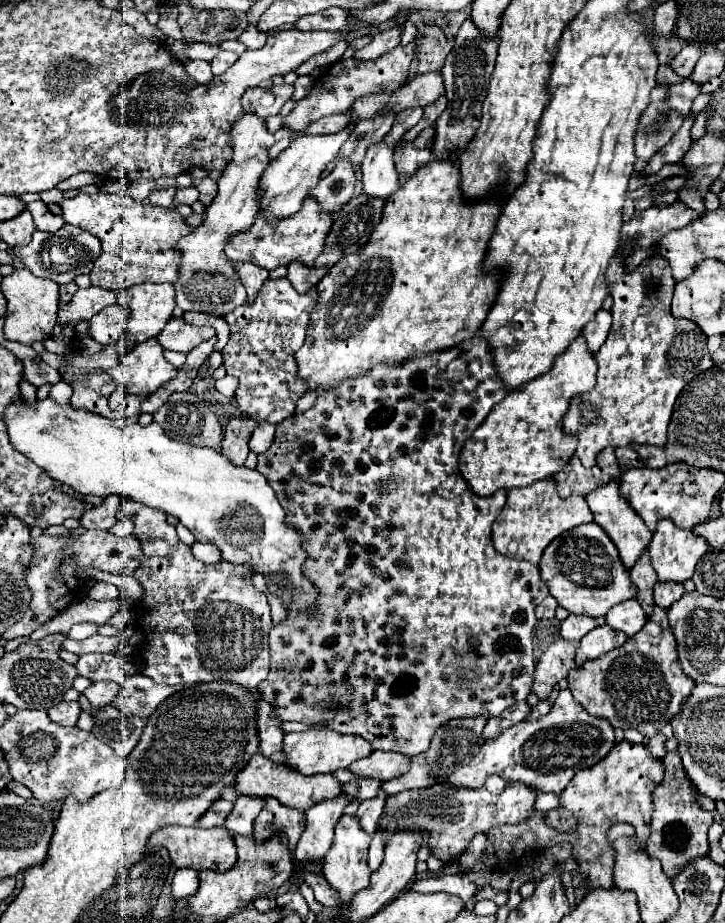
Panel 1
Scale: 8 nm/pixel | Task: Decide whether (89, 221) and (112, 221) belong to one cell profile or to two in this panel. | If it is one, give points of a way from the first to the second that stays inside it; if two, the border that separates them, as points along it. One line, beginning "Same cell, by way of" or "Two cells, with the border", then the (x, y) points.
Same cell, by way of (100, 219)

